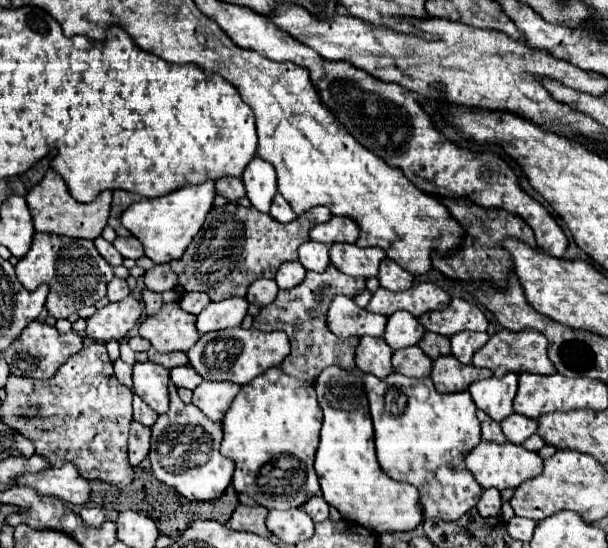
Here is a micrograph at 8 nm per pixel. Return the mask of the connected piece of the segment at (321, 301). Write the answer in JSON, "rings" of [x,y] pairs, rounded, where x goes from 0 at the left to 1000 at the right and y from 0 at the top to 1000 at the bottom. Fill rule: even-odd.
{"rings":[[[541,484],[538,495],[531,495],[531,498],[508,495],[495,520],[488,520],[475,531],[459,531],[452,549],[442,553],[439,560],[429,560],[426,575],[416,582],[416,597],[426,604],[459,600],[459,604],[472,608],[472,615],[479,622],[479,644],[462,662],[462,673],[472,684],[482,684],[498,695],[515,695],[541,666],[558,666],[561,673],[584,673],[584,633],[587,633],[590,619],[587,615],[561,619],[561,615],[548,611],[538,597],[541,553],[561,531],[590,531],[587,509],[554,495],[554,487],[548,487],[548,484]],[[508,564],[521,568],[518,582],[508,578]]]}

